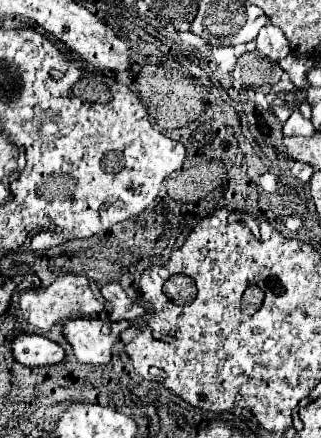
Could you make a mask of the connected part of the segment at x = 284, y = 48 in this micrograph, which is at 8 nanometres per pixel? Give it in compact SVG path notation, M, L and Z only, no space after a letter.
M272 24L264 26L258 32L256 42L258 42L258 50L262 54L266 54L268 58L272 58L272 60L282 60L282 58L286 58L290 54L290 44L288 44L286 36L282 34L280 28L276 28Z

